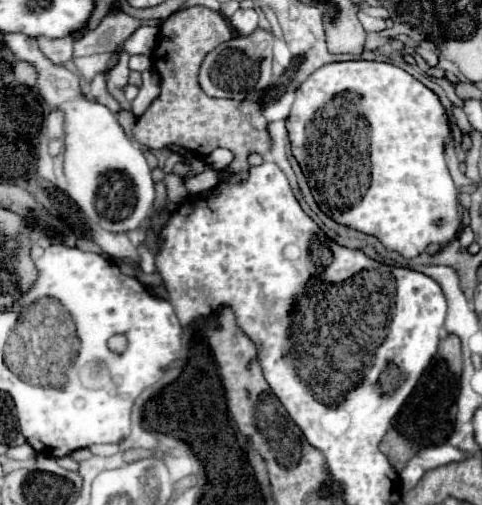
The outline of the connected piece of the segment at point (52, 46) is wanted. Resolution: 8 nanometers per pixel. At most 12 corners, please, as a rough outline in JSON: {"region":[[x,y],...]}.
{"region":[[71,36],[37,38],[39,50],[55,64],[71,58]]}

